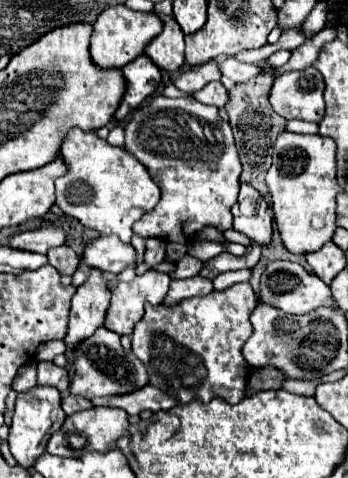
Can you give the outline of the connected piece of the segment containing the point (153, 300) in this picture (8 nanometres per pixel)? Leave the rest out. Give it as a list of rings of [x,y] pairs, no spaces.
[[[148,270],[146,274],[136,276],[132,282],[112,280],[108,282],[108,288],[112,292],[112,298],[104,328],[120,336],[128,336],[132,334],[138,318],[142,318],[144,304],[150,302],[152,306],[156,306],[162,302],[166,290],[170,288],[170,276]]]

